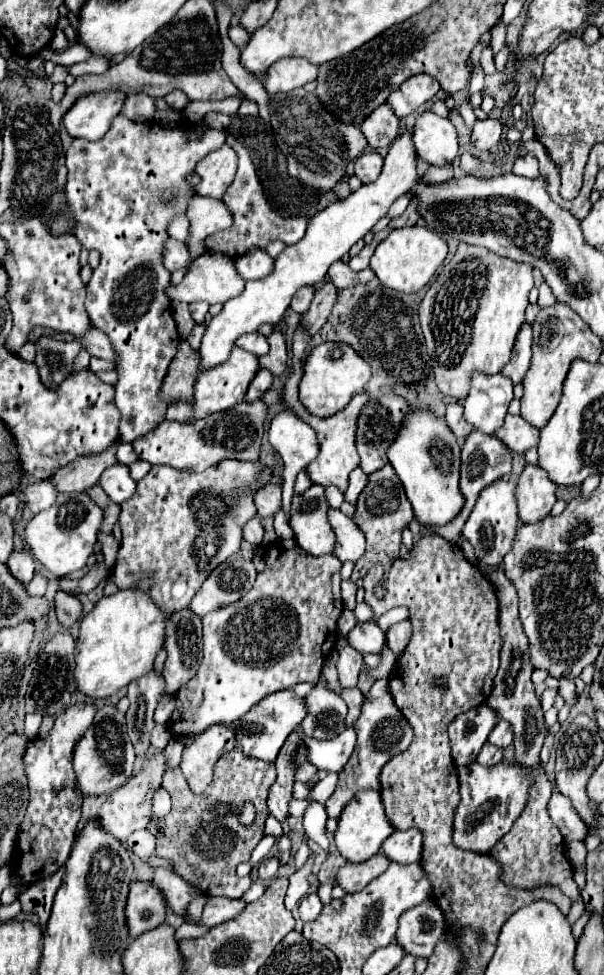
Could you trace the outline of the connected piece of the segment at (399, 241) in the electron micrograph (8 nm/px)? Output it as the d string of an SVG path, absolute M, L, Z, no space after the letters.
M414 225L392 229L388 237L376 247L376 253L370 259L370 267L384 287L400 293L418 293L434 277L436 269L442 265L446 255L448 245L440 235L436 235L432 229Z

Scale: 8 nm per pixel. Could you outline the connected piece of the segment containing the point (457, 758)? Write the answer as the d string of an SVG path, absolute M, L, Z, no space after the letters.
M484 703L476 709L460 713L448 725L454 765L470 765L476 761L476 755L486 743L488 733L494 729L496 721L498 715L494 715L494 711L490 711L490 707Z

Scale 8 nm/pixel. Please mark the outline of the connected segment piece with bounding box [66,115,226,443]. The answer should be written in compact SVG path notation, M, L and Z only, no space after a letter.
M118 115L108 133L98 139L96 143L90 143L86 139L74 139L72 145L68 147L66 151L66 167L68 167L68 181L66 181L66 195L68 195L68 203L70 203L70 209L74 213L74 219L76 219L76 227L74 227L74 237L82 243L82 247L86 249L96 249L100 253L100 265L94 269L92 273L92 279L90 283L86 285L88 289L88 297L86 297L86 311L88 311L88 317L92 321L94 327L98 327L100 331L104 331L108 337L110 337L110 343L114 347L114 353L116 353L116 373L118 373L118 381L114 383L114 403L120 411L120 425L118 425L118 431L120 431L120 439L126 441L126 443L132 443L136 437L140 435L146 435L150 429L158 427L162 421L164 421L164 415L166 415L166 409L168 409L168 403L160 397L160 389L162 389L162 383L164 383L164 377L166 377L166 371L168 371L168 365L170 361L174 359L176 351L178 351L178 331L176 331L176 323L172 319L172 307L170 307L170 301L166 299L166 293L164 293L164 287L166 283L170 281L170 273L162 267L162 243L168 239L168 231L166 231L166 225L168 221L174 217L174 215L180 215L180 213L186 213L186 203L190 201L190 197L194 195L192 191L192 185L188 185L184 181L184 175L186 173L194 173L194 167L198 163L198 159L202 159L204 155L208 155L210 151L222 147L226 141L224 137L224 131L218 131L218 129L208 129L202 137L196 137L192 131L190 131L190 125L184 125L184 127L178 127L178 129L166 129L166 127L160 127L156 121L150 121L150 123L134 123L130 119L126 119L124 115Z

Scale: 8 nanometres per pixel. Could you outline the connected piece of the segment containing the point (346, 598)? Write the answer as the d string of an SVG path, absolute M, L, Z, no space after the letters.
M350 579L342 580L342 601L344 603L344 607L347 609L354 609L356 607L356 592L357 587L354 582Z

